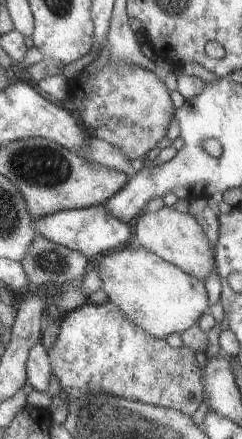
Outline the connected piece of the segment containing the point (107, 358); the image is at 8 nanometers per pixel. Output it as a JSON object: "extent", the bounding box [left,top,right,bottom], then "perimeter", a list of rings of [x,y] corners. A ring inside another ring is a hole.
{"extent":[48,301,206,417],"perimeter":[[[111,301],[96,305],[82,304],[79,308],[66,312],[60,320],[55,342],[48,348],[52,364],[52,374],[57,376],[61,390],[67,394],[69,402],[83,399],[84,393],[94,392],[119,397],[159,407],[177,409],[190,417],[206,401],[202,381],[202,368],[195,353],[190,348],[171,347],[165,339],[158,339],[133,324],[124,312]]]}

